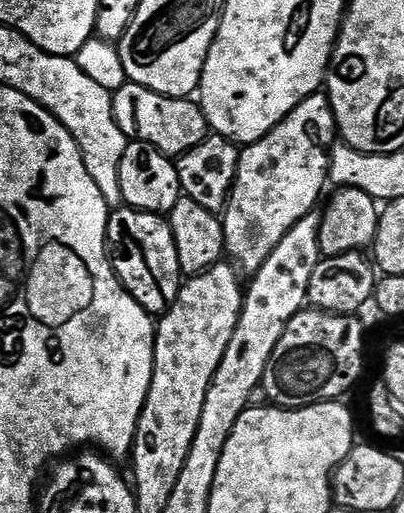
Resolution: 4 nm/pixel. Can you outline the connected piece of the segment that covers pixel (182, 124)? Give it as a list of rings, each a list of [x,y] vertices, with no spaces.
[[[127,83],[113,92],[112,102],[114,119],[118,119],[118,127],[129,139],[139,138],[173,159],[190,151],[190,147],[198,147],[210,135],[206,115],[195,100],[187,97],[158,95],[141,85]]]

